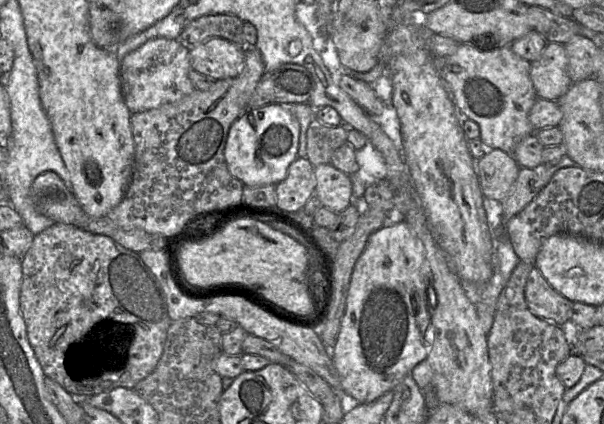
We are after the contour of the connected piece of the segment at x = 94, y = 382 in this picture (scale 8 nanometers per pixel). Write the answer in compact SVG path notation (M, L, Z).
M54 223L34 236L30 249L22 258L20 311L26 324L29 343L45 376L56 381L75 398L87 398L117 387L134 389L157 367L163 354L168 328L172 323L164 291L154 274L140 258L139 253L123 247L108 236L89 233L65 223Z

